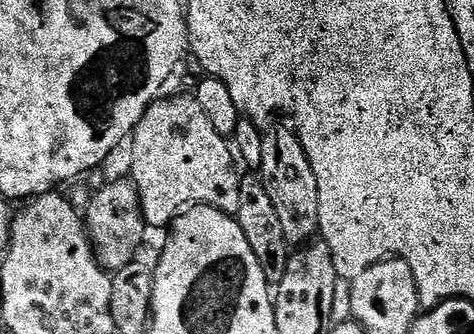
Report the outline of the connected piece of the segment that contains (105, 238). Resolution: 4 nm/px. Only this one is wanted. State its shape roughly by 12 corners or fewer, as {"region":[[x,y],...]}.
{"region":[[130,179],[94,193],[83,217],[97,262],[138,257],[147,223]]}

